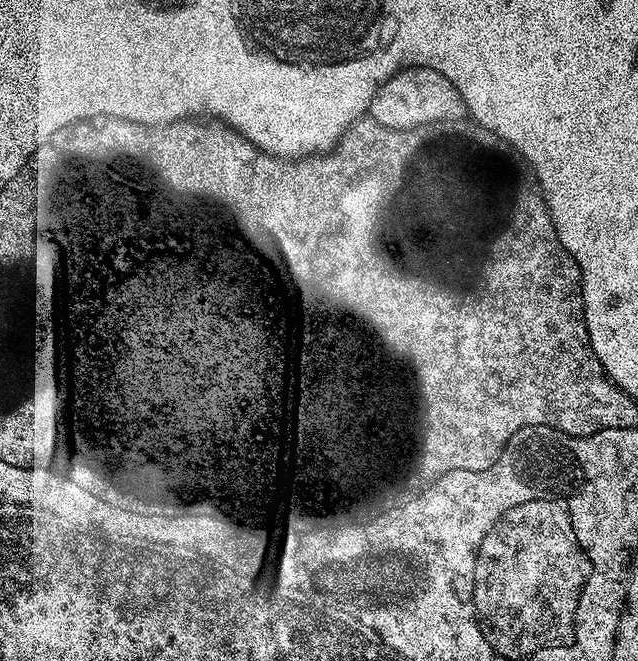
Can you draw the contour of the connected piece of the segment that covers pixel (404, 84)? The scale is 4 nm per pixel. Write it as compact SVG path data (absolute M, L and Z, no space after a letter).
M404 68L380 85L378 94L372 99L371 119L394 130L421 128L431 124L454 124L463 121L466 109L462 94L442 74L428 68Z

